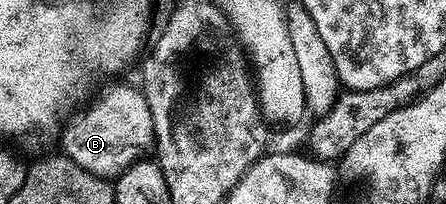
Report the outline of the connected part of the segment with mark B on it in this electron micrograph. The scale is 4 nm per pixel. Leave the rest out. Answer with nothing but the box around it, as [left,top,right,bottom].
[62,85,156,181]

